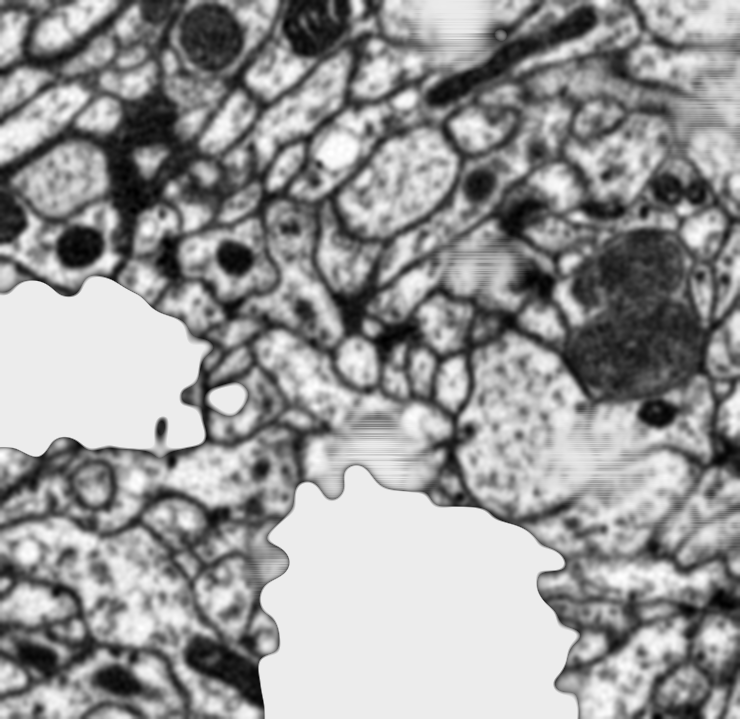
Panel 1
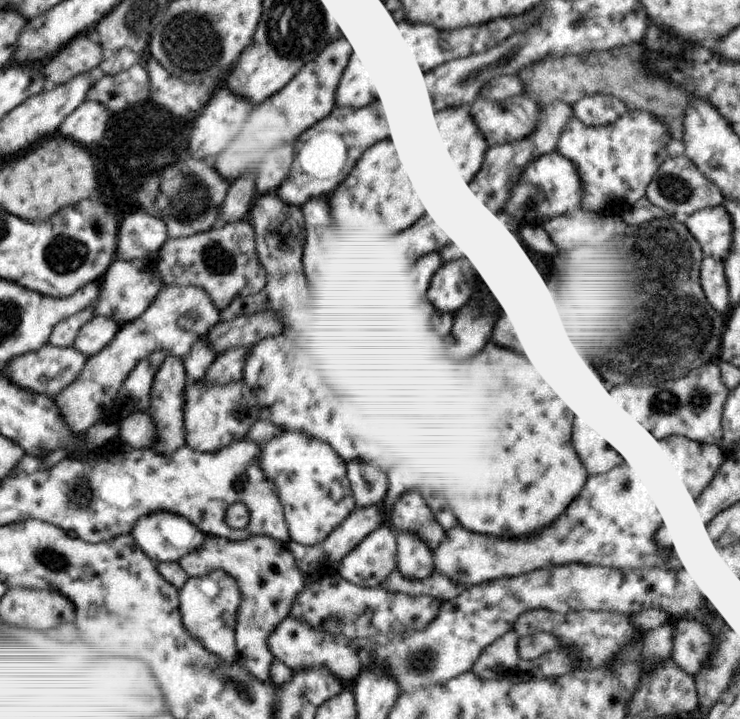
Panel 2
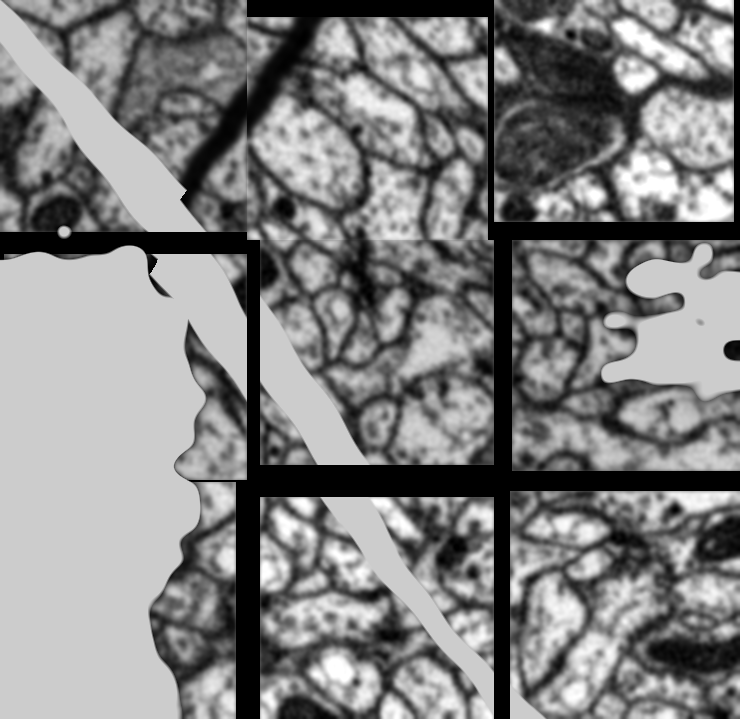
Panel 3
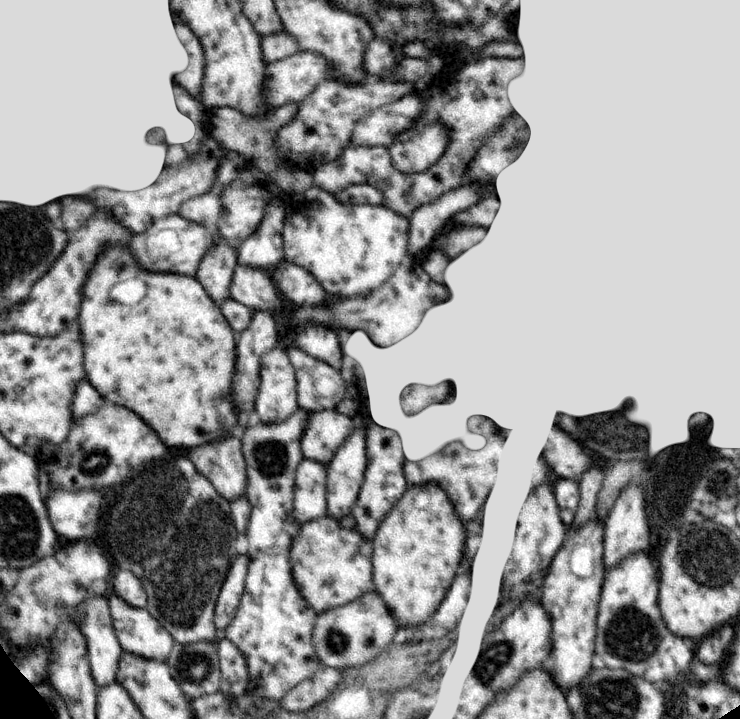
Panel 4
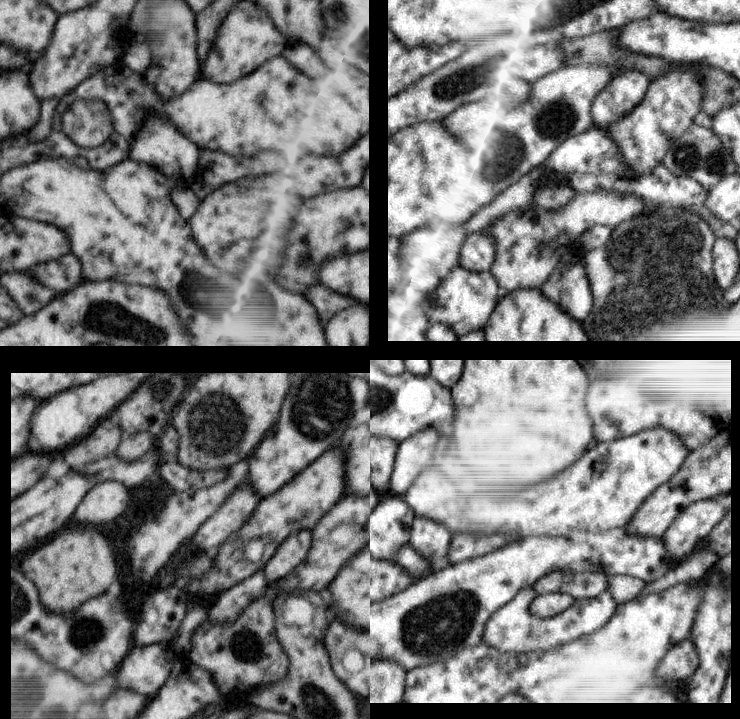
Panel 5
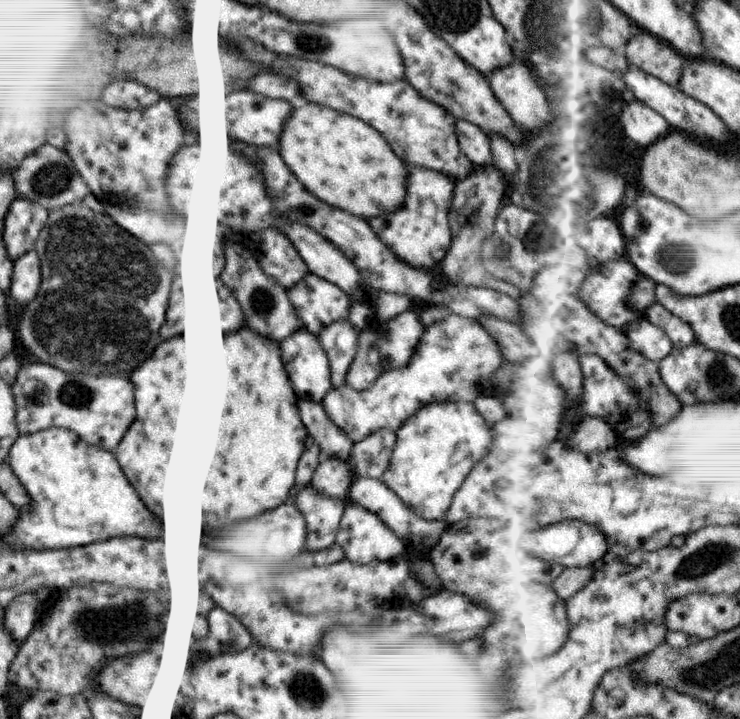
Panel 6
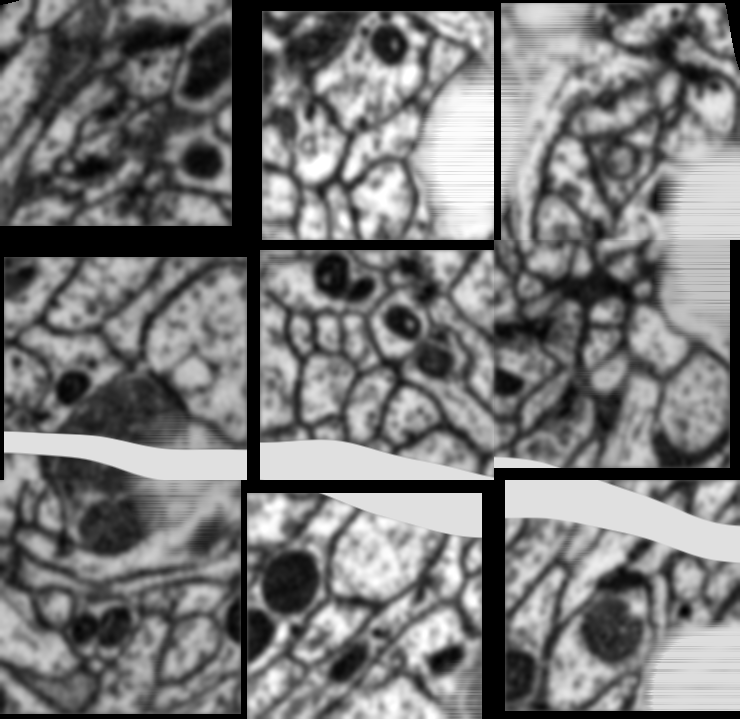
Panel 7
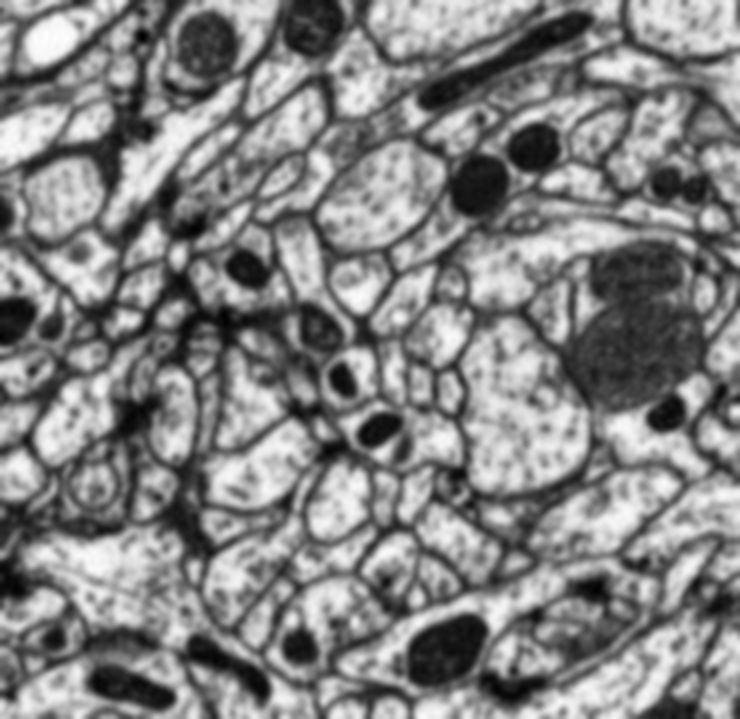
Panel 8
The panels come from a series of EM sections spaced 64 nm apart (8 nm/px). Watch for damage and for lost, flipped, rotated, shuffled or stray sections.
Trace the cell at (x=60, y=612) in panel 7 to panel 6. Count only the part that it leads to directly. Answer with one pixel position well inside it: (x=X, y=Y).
(x=23, y=218)

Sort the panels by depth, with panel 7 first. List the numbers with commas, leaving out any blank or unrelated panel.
7, 8, 5, 1, 2, 6, 3, 4

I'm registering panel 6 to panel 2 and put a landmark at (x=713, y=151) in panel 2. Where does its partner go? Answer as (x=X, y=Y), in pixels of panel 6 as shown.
(x=13, y=139)

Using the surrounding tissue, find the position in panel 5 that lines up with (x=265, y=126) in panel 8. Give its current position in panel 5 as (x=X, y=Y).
(x=271, y=509)

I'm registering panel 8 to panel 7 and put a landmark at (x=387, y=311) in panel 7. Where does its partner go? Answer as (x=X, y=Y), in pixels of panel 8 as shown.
(x=358, y=402)

